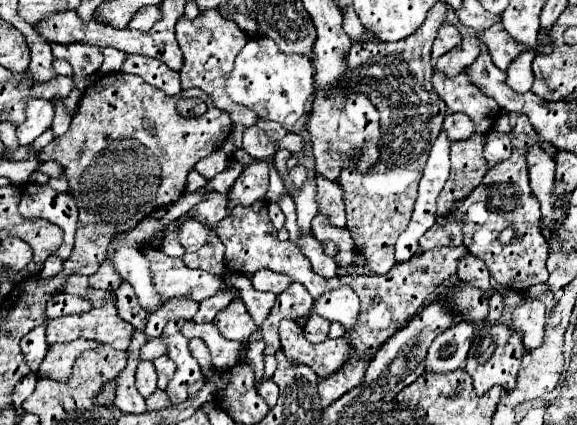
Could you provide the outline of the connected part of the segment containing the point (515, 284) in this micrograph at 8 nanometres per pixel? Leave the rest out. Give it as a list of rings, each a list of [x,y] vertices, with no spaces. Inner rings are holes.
[[[519,115],[517,125],[511,131],[513,153],[507,161],[491,167],[481,185],[477,185],[469,197],[463,199],[461,207],[453,213],[455,219],[463,219],[463,235],[467,249],[485,261],[491,277],[503,289],[527,291],[533,285],[545,283],[549,279],[547,273],[547,255],[549,245],[539,231],[539,201],[529,189],[529,175],[527,175],[527,149],[533,143],[540,142],[539,135],[531,127],[527,115]],[[513,229],[513,237],[501,237],[501,231]]]

